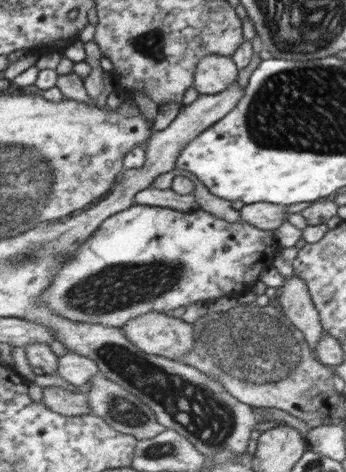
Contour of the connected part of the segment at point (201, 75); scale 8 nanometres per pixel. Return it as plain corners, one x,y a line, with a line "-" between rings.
205,55
196,69
196,90
200,94
222,93
238,80
238,74
231,56

